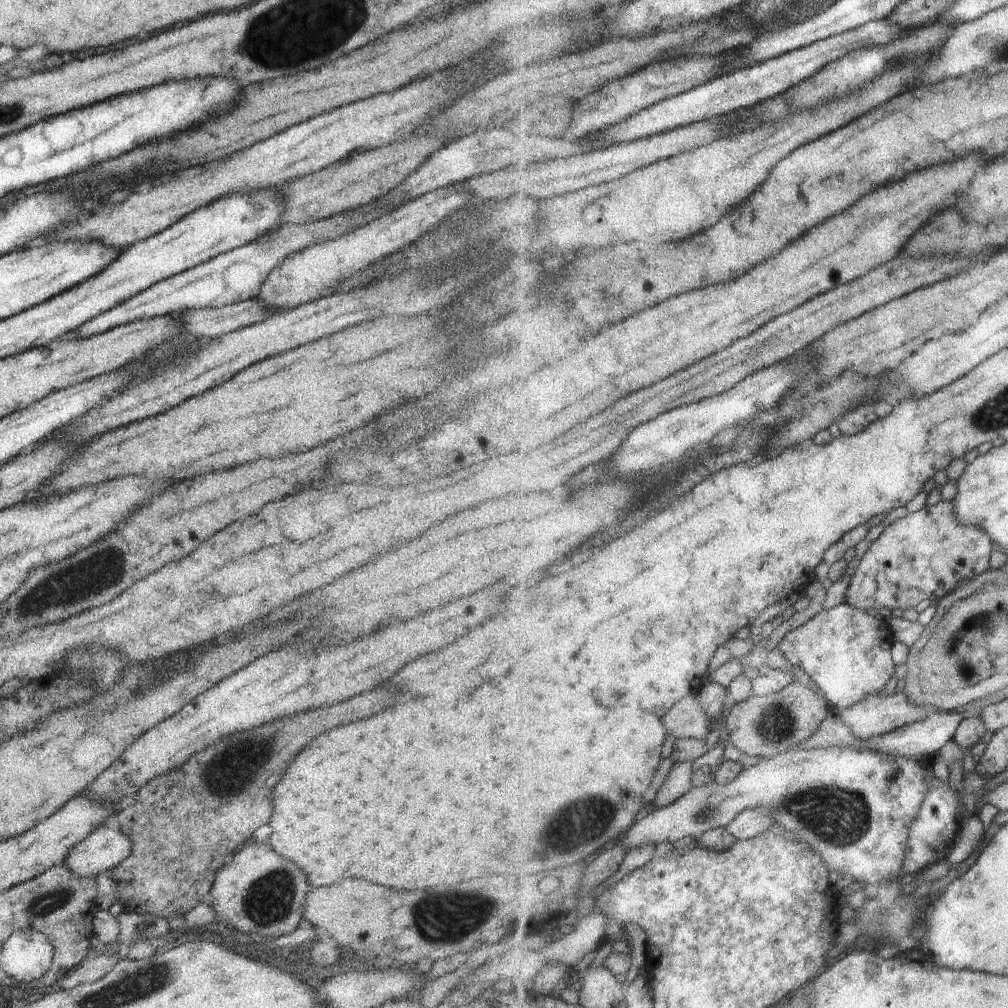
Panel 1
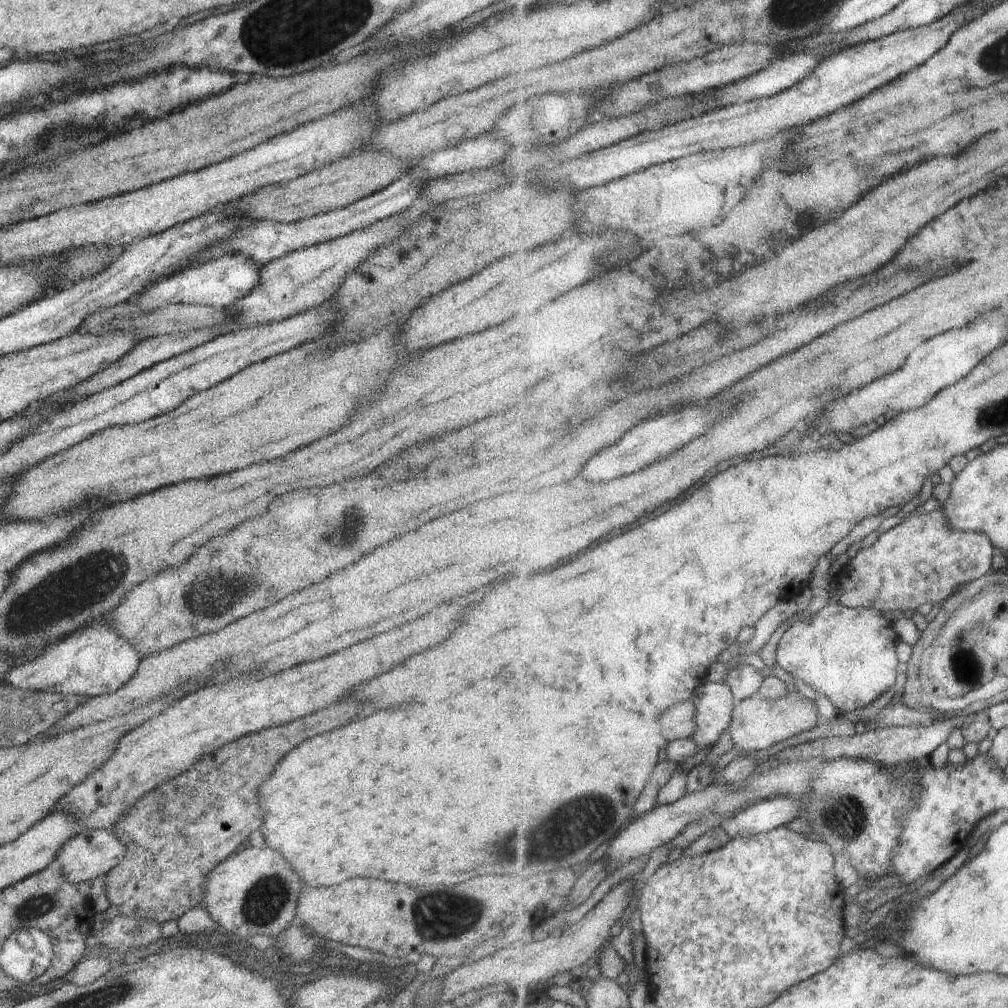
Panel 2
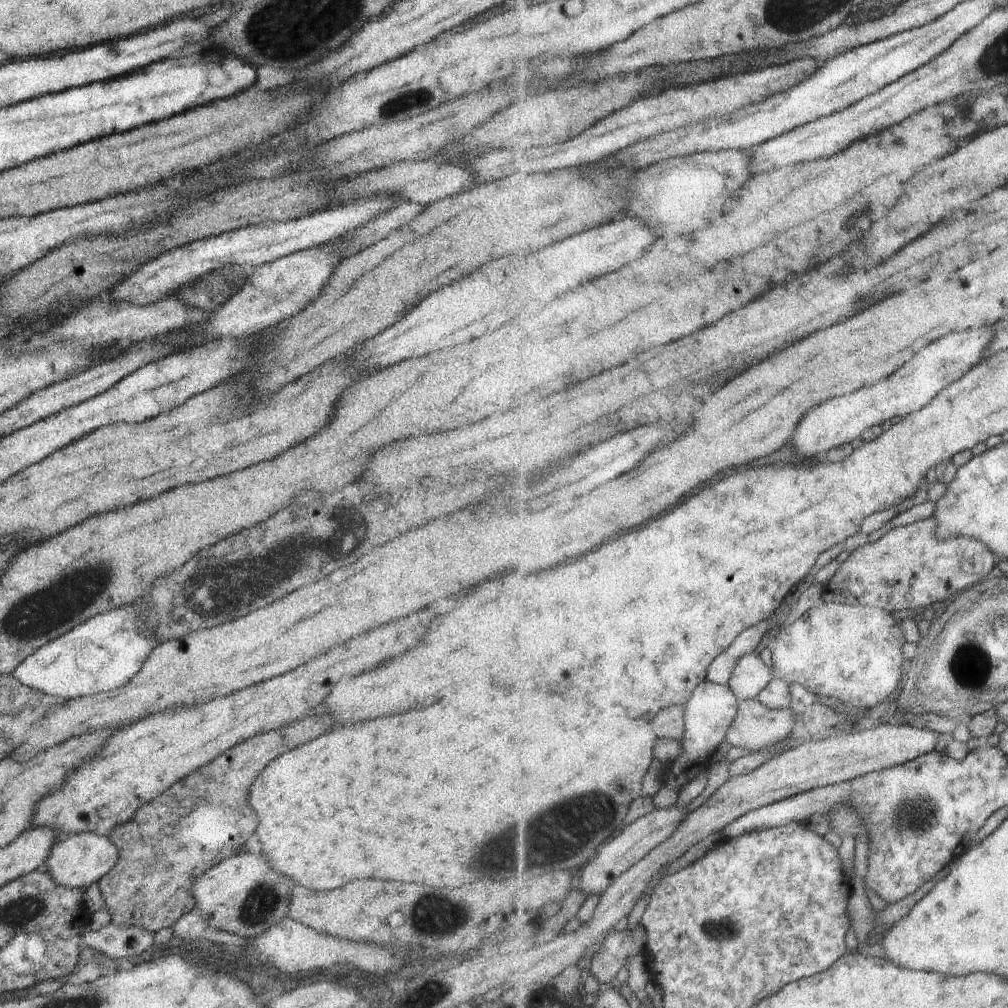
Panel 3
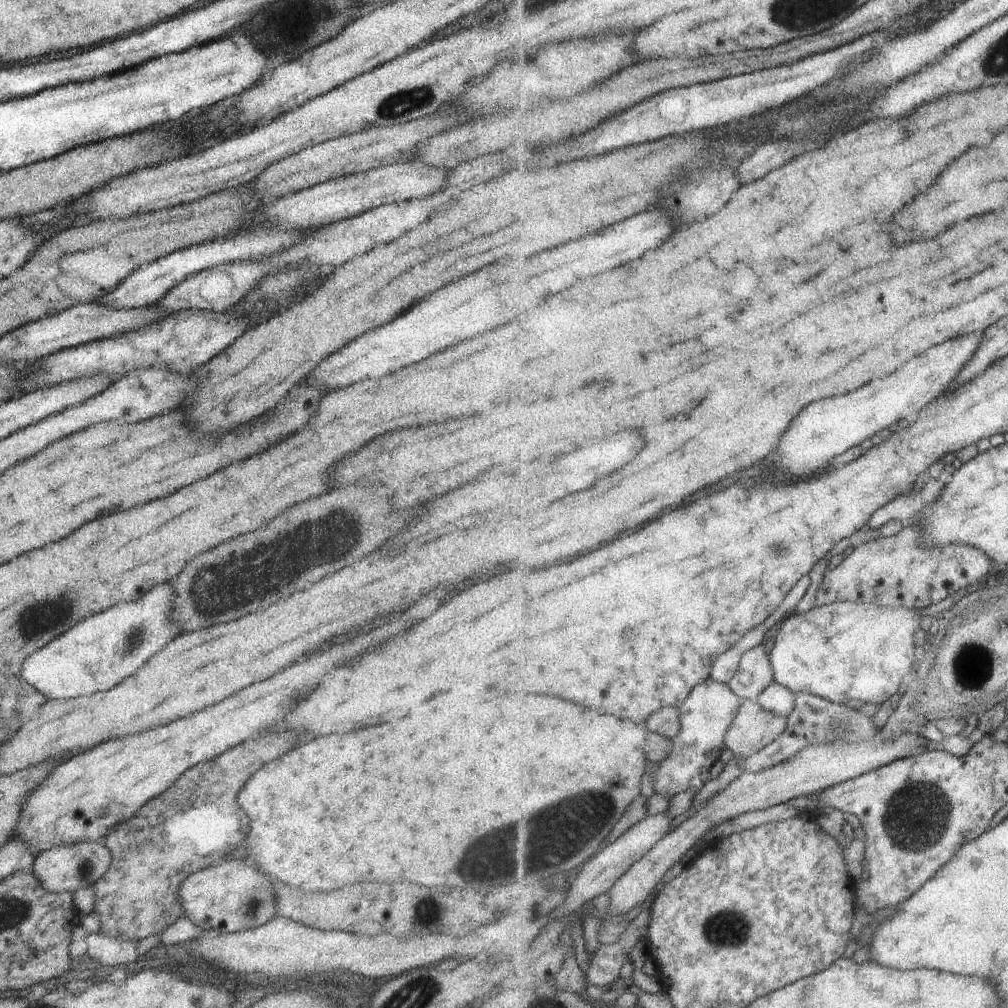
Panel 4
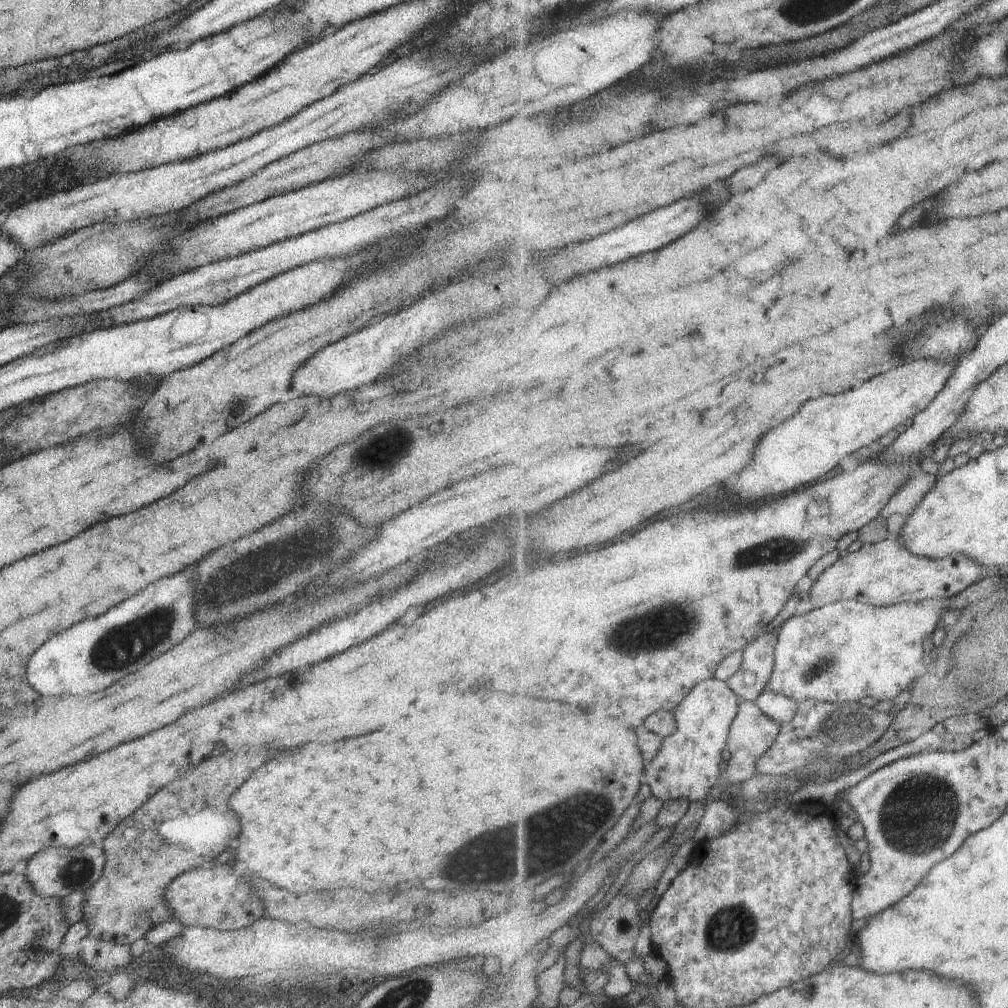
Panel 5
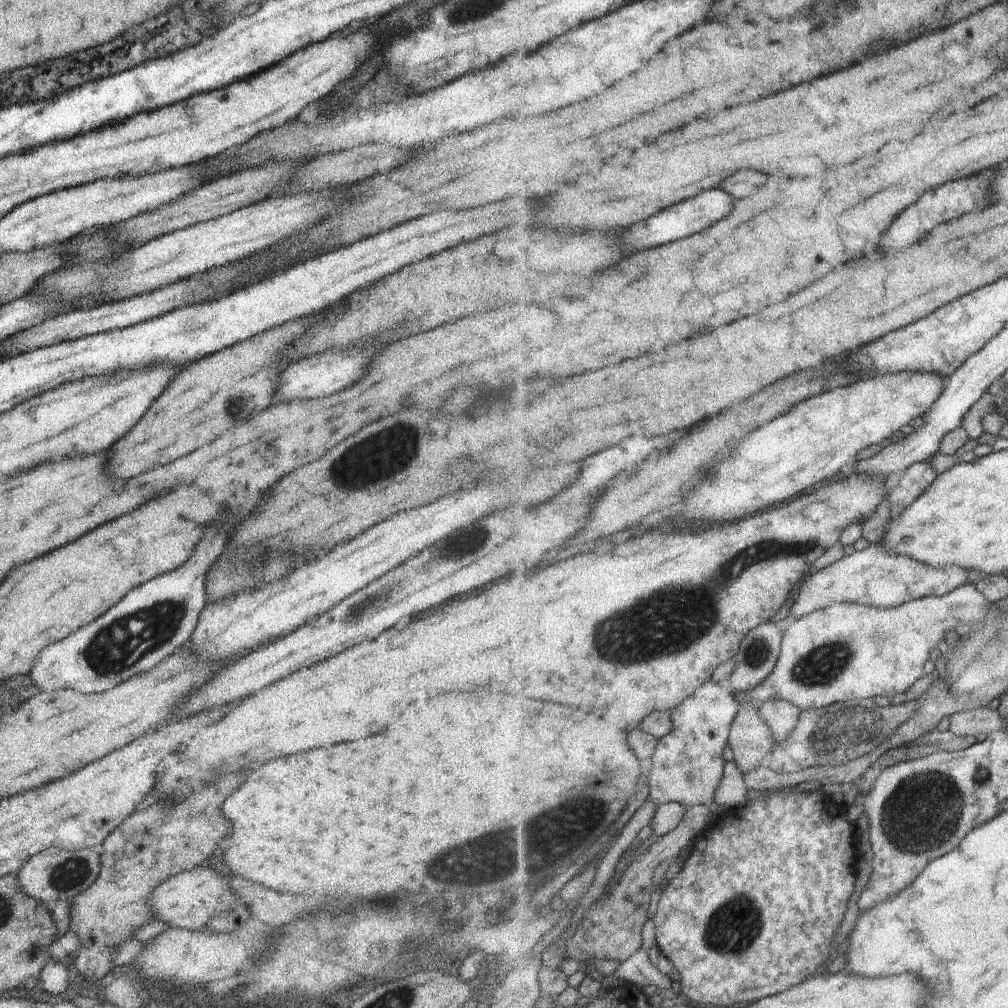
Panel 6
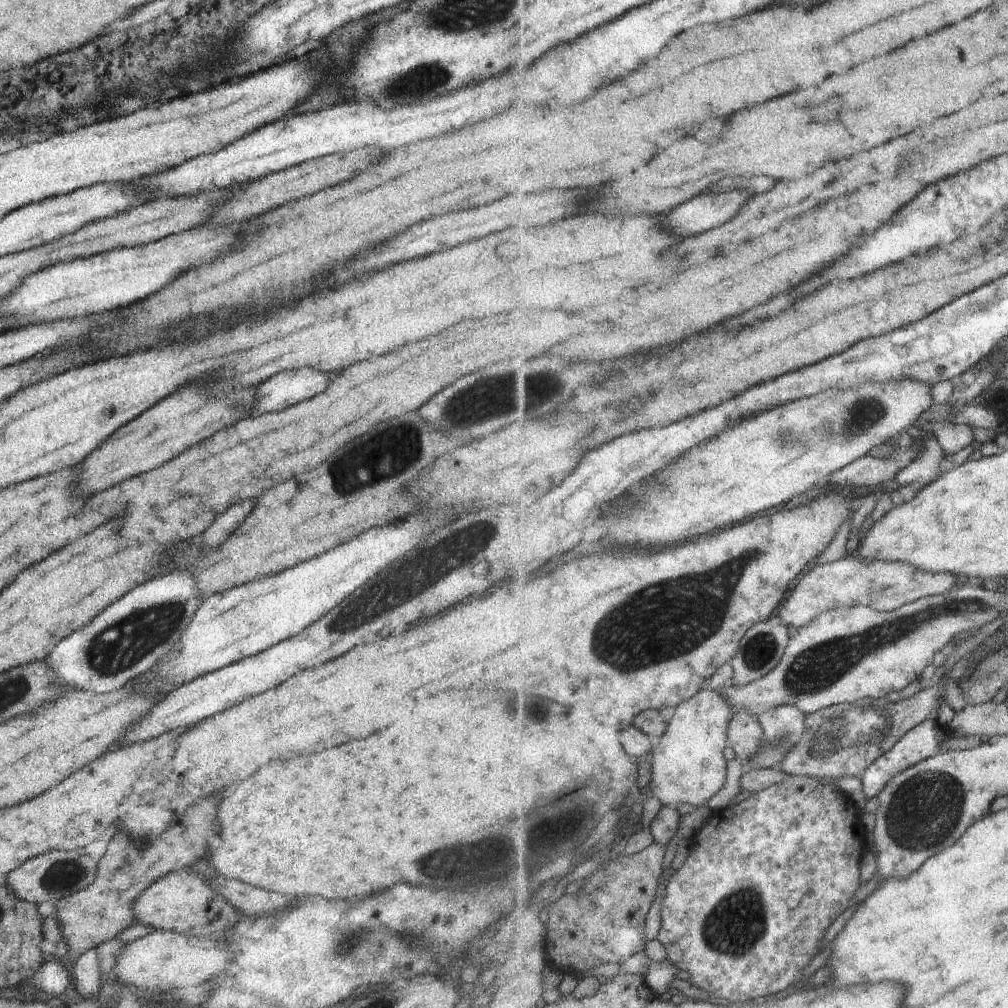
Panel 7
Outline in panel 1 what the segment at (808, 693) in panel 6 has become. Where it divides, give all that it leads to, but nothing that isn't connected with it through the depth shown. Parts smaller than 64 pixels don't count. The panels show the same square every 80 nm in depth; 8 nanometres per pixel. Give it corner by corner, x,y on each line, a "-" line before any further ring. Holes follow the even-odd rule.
844,602
831,609
824,608
805,625
790,631
778,645
787,662
800,666
813,680
813,685
824,692
831,708
842,712
862,703
872,695
882,693
886,684
896,674
897,662
892,649
896,643
894,631
888,619
872,616
869,611

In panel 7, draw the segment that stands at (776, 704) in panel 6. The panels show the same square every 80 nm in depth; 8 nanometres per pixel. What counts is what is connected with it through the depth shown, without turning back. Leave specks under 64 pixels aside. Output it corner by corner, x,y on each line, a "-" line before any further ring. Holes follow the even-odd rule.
794,705
770,709
759,717
765,728
760,750
748,760
747,769
776,769
803,739
806,713

